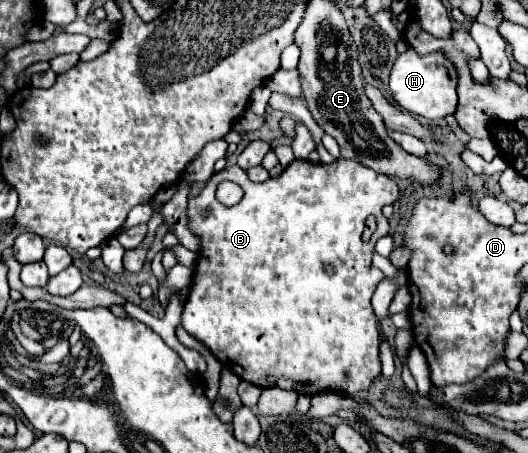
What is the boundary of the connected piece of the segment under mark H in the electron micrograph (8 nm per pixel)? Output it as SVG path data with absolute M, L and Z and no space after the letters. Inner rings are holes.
M411 47L401 53L391 69L389 89L393 95L393 101L405 109L407 113L421 115L427 119L441 119L447 115L453 115L457 107L457 73L453 71L453 65L445 59L441 53L433 55L417 55Z

